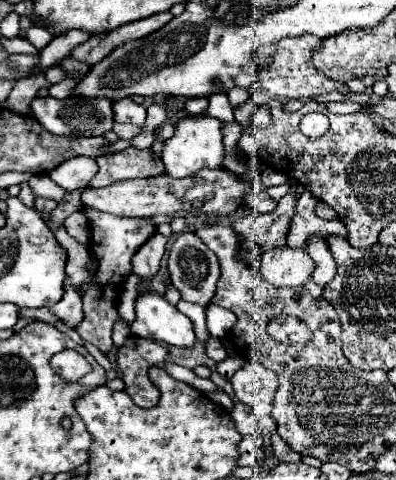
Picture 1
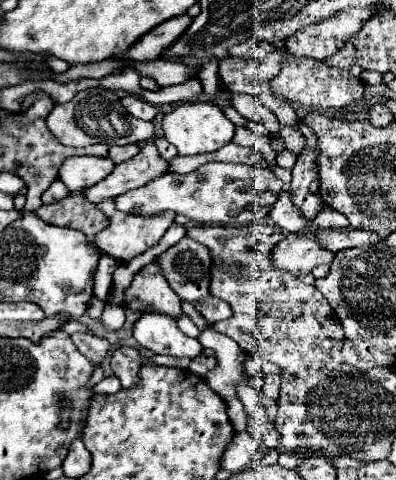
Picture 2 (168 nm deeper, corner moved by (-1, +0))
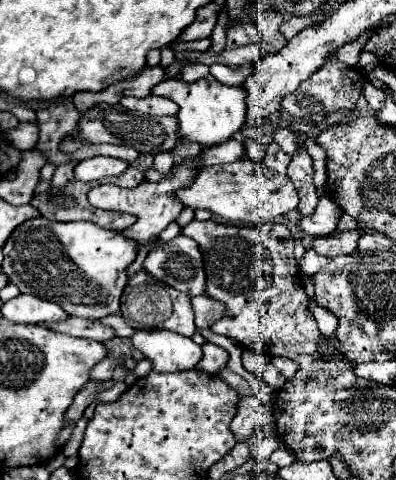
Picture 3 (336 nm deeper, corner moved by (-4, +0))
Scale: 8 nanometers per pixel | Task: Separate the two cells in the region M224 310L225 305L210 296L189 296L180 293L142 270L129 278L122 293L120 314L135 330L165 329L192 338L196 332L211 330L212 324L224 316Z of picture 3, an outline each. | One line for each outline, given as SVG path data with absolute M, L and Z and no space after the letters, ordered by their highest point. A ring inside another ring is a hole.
M143 270L129 278L122 293L120 314L135 330L165 329L189 338L197 332L191 296L174 290L173 287L154 279Z
M205 294L191 296L191 304L197 332L211 330L212 324L224 316L225 305Z

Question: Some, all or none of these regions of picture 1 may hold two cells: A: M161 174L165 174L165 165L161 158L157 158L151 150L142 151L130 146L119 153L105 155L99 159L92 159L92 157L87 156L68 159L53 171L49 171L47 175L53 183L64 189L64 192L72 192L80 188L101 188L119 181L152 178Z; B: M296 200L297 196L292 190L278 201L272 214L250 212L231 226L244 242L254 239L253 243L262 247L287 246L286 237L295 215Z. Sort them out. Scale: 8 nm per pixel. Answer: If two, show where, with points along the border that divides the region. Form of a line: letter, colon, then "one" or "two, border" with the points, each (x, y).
A: two, border (95, 159), (98, 170), (88, 183), (88, 186)
B: one

